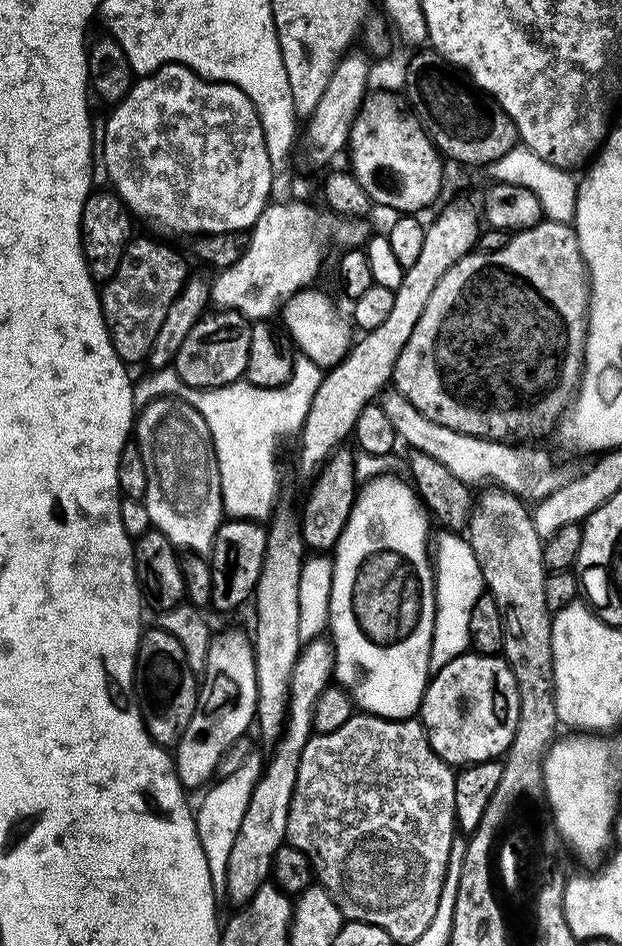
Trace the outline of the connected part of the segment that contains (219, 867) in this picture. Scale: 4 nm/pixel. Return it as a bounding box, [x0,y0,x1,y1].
[195,760,261,896]

